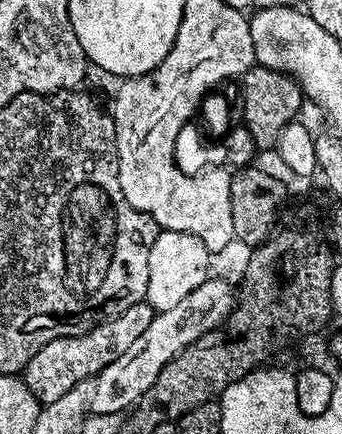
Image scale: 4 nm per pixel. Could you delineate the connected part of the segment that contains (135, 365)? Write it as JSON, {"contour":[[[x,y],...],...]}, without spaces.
{"contour":[[[209,278],[191,296],[179,300],[175,308],[154,313],[151,328],[119,356],[107,368],[103,368],[92,379],[93,391],[89,393],[89,408],[95,414],[121,414],[134,407],[137,401],[151,388],[163,366],[179,353],[183,353],[193,341],[210,331],[216,331],[226,321],[235,305],[234,288],[228,281]]]}

